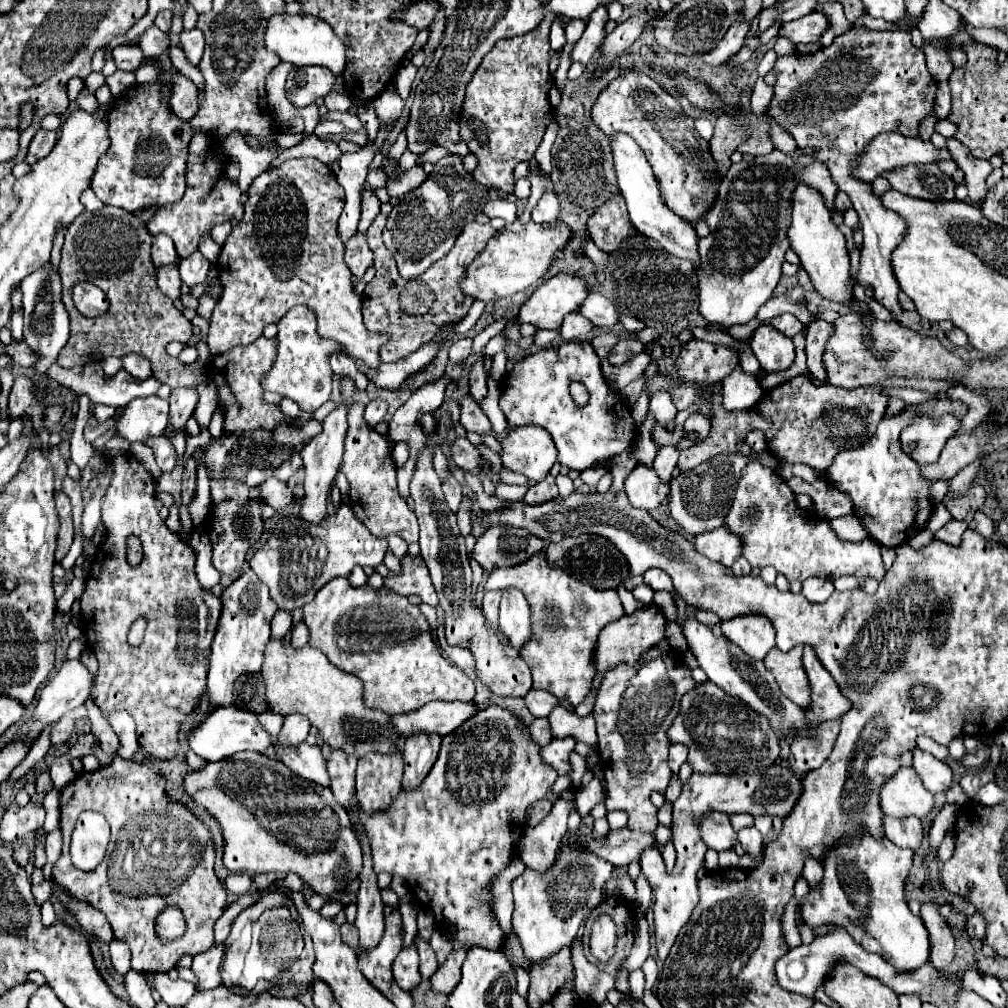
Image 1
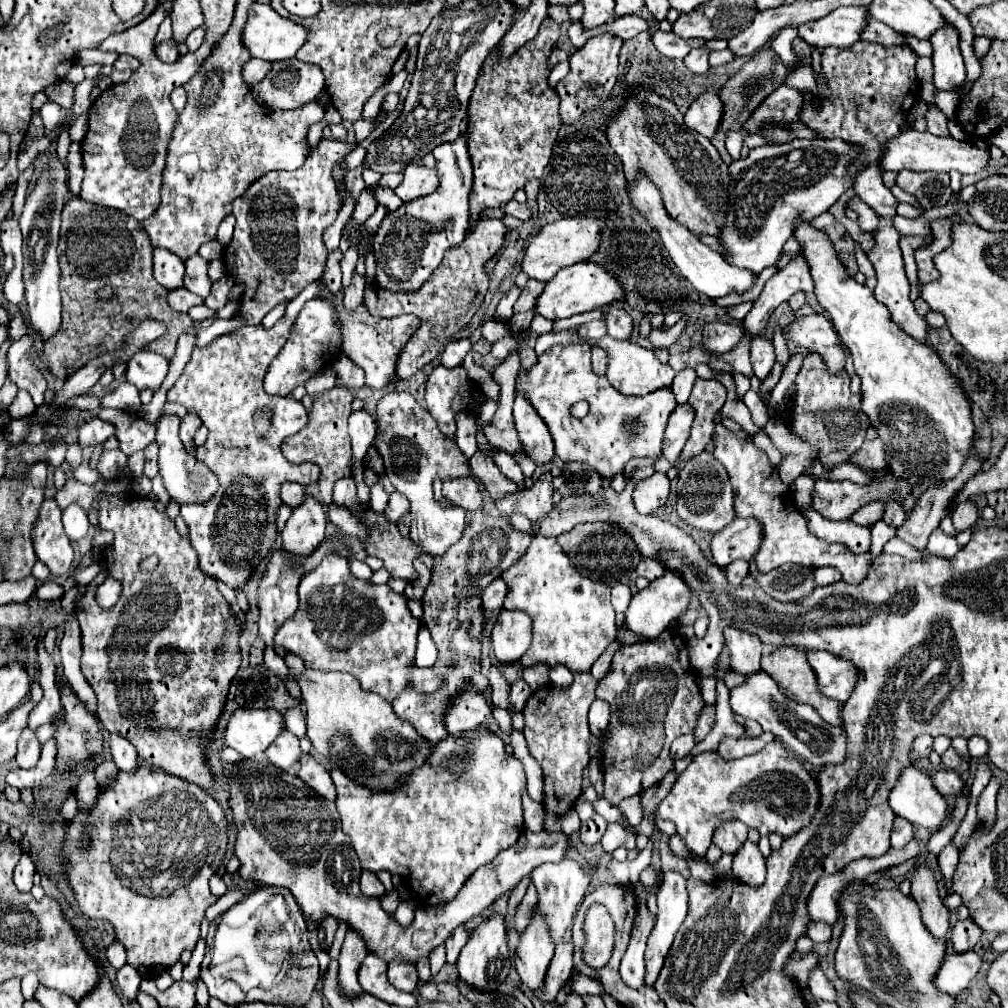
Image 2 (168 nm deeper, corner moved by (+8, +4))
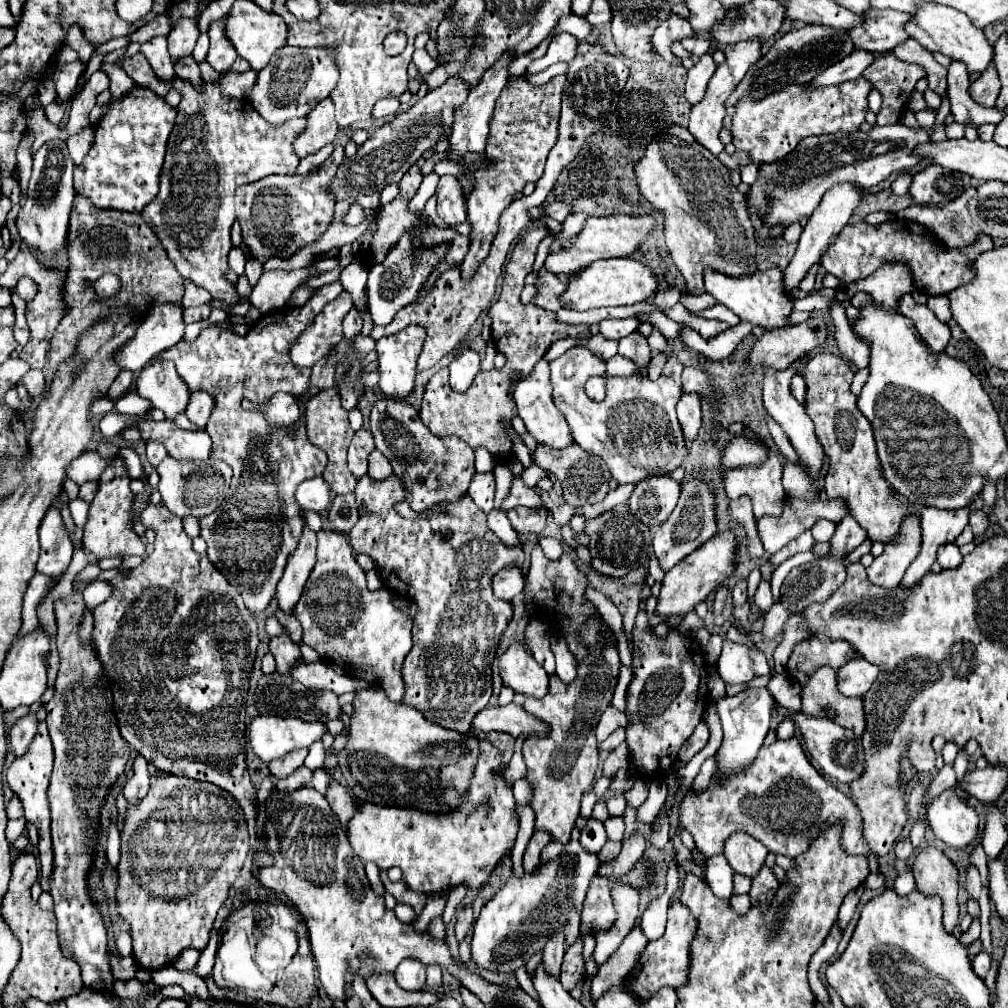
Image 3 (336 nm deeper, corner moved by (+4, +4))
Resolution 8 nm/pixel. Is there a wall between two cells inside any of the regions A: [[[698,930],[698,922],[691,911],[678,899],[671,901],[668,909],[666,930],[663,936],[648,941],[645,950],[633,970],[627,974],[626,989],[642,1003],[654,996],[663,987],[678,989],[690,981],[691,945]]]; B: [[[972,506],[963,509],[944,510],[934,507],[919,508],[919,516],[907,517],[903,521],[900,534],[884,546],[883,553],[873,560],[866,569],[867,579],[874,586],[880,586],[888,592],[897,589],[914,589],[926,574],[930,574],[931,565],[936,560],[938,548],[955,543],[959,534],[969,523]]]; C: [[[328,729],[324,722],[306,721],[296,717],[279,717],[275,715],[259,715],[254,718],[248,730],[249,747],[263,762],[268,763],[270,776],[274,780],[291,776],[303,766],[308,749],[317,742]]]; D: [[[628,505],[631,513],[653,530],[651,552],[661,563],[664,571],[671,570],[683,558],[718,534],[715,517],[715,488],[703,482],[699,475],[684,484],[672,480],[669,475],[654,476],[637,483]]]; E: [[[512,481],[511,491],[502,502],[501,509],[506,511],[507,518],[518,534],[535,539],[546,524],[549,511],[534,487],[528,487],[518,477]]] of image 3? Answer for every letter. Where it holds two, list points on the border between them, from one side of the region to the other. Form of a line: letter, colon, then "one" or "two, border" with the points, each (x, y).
A: one
B: two, border (919, 516), (921, 533), (918, 552), (906, 567), (898, 583), (899, 586)
C: two, border (307, 749), (293, 749), (281, 757), (273, 758), (267, 762)
D: two, border (680, 484), (676, 506), (667, 519), (654, 528)
E: two, border (545, 509), (525, 508), (518, 505), (505, 510)

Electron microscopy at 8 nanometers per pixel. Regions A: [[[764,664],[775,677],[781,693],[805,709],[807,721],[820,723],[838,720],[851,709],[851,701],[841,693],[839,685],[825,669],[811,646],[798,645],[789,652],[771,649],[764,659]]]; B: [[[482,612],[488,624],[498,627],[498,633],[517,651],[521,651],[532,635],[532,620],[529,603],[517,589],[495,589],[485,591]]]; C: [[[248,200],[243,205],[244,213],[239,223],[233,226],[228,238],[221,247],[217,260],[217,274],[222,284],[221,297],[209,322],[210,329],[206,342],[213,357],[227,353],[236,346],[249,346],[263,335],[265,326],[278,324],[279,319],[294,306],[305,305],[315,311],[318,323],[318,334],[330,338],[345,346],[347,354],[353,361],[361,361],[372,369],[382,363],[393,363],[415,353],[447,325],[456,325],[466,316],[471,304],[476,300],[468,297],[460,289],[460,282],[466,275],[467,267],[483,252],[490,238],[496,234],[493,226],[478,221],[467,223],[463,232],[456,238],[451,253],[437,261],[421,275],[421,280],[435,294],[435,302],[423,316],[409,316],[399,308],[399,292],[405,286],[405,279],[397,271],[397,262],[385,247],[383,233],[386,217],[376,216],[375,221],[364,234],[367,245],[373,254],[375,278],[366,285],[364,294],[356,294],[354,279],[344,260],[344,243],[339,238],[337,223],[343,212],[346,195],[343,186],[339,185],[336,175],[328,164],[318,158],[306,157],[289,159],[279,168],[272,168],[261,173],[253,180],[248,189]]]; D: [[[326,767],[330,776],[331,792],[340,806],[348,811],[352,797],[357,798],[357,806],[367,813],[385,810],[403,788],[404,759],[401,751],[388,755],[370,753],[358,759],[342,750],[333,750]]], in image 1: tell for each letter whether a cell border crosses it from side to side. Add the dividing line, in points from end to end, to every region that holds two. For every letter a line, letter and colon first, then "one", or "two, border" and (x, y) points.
A: two, border (804, 645), (801, 661), (810, 687), (809, 697), (811, 701), (807, 709)
B: two, border (502, 589), (497, 614), (497, 625)
C: two, border (362, 295), (364, 325), (373, 332), (384, 332), (388, 337), (379, 351), (382, 362)
D: two, border (358, 759), (355, 770), (356, 796)

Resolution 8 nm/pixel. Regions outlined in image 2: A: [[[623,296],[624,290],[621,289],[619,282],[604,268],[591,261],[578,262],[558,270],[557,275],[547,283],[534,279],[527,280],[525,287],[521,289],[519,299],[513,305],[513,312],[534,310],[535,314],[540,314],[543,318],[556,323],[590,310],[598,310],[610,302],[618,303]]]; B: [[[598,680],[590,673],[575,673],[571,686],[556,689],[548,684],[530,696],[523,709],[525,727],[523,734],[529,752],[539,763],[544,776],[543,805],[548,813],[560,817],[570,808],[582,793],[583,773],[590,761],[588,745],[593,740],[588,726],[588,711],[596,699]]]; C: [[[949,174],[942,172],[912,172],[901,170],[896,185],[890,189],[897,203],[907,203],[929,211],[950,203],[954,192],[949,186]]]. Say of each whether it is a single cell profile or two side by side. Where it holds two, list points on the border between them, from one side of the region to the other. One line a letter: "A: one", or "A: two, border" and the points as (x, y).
A: two, border (545, 283), (535, 298), (534, 309)
B: one
C: two, border (895, 185), (914, 195), (920, 206)

